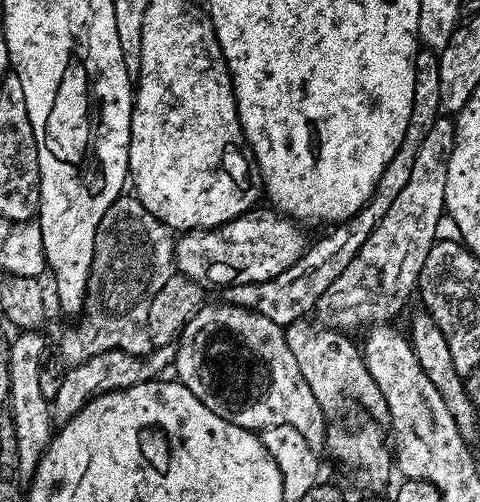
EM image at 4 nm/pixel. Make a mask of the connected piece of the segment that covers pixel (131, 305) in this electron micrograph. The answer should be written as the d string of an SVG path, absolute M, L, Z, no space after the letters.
M122 196L114 200L95 236L95 256L85 293L85 309L76 319L77 326L71 327L61 338L59 355L66 367L83 364L101 352L122 350L144 356L154 349L147 328L147 312L151 308L151 300L155 300L155 292L159 292L159 288L163 288L163 284L167 284L169 277L175 273L174 245L175 238L169 227L151 216L136 196Z

